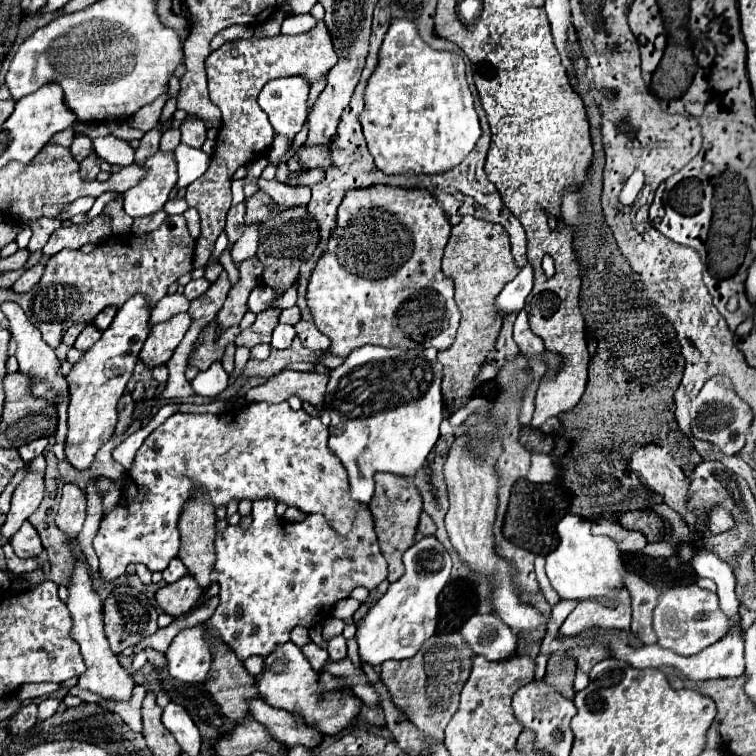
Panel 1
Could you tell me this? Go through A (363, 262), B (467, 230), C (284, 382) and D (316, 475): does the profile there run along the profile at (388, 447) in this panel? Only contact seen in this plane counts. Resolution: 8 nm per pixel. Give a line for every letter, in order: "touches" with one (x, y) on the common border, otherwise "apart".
A: touches (393, 347)
B: touches (441, 382)
C: touches (325, 390)
D: touches (342, 465)

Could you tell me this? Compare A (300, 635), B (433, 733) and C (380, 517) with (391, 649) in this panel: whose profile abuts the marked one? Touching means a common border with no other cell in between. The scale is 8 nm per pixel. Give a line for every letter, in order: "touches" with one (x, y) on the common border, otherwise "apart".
A: apart
B: touches (409, 657)
C: touches (403, 564)

